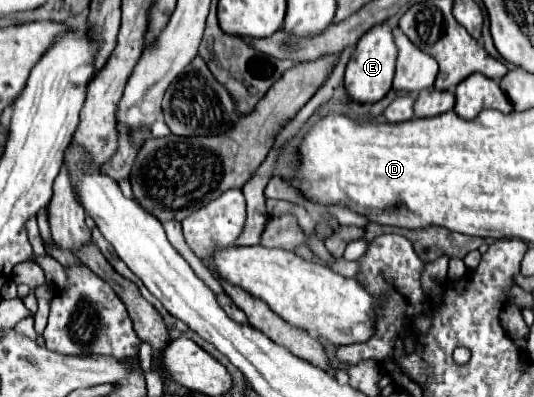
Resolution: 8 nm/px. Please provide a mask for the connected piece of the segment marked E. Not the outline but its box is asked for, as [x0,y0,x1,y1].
[345,24,397,104]

